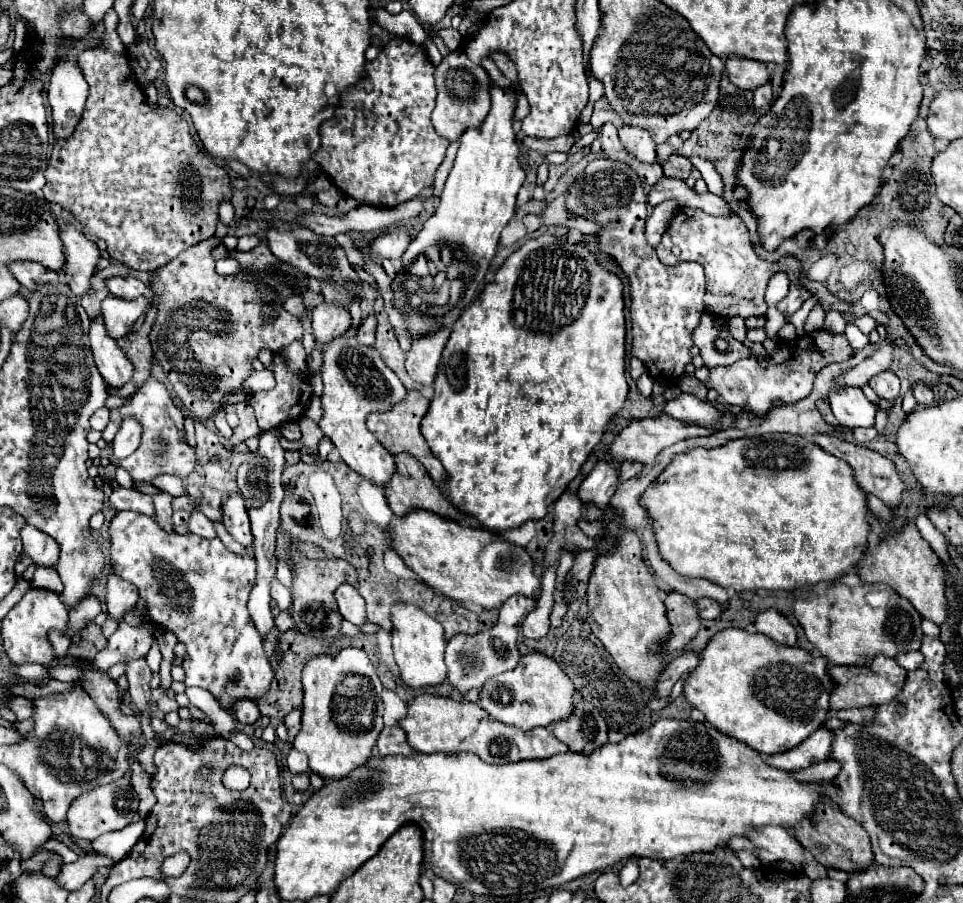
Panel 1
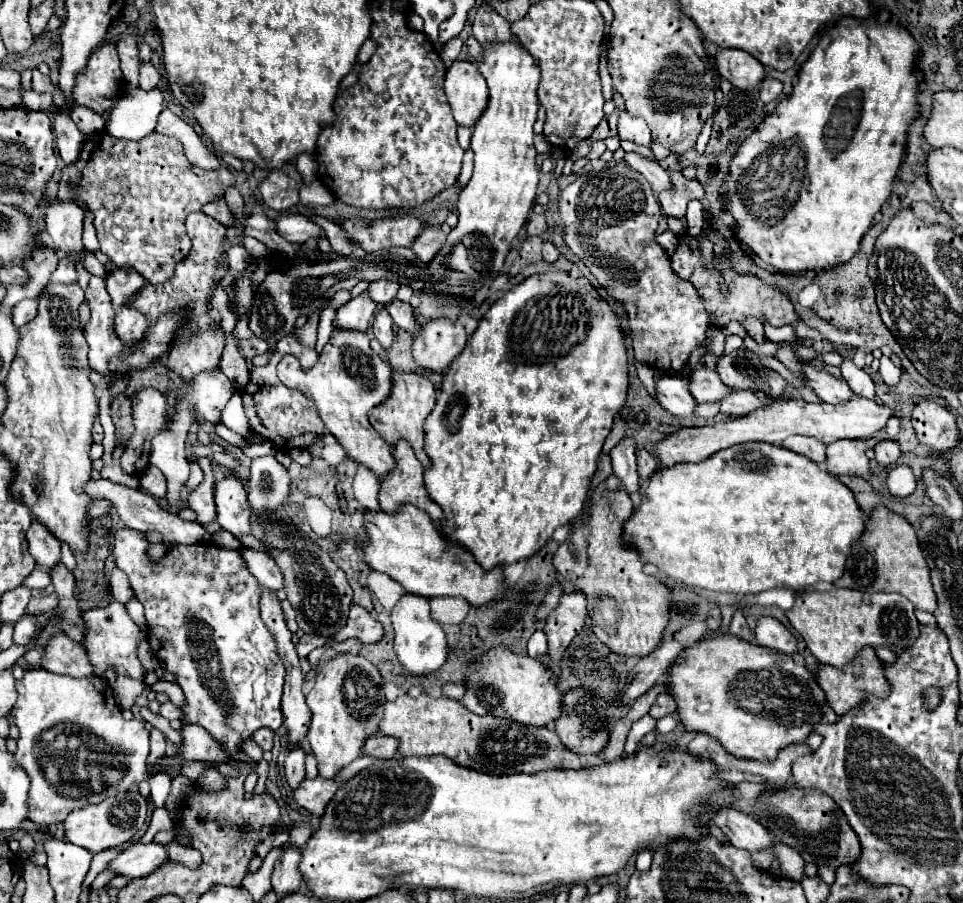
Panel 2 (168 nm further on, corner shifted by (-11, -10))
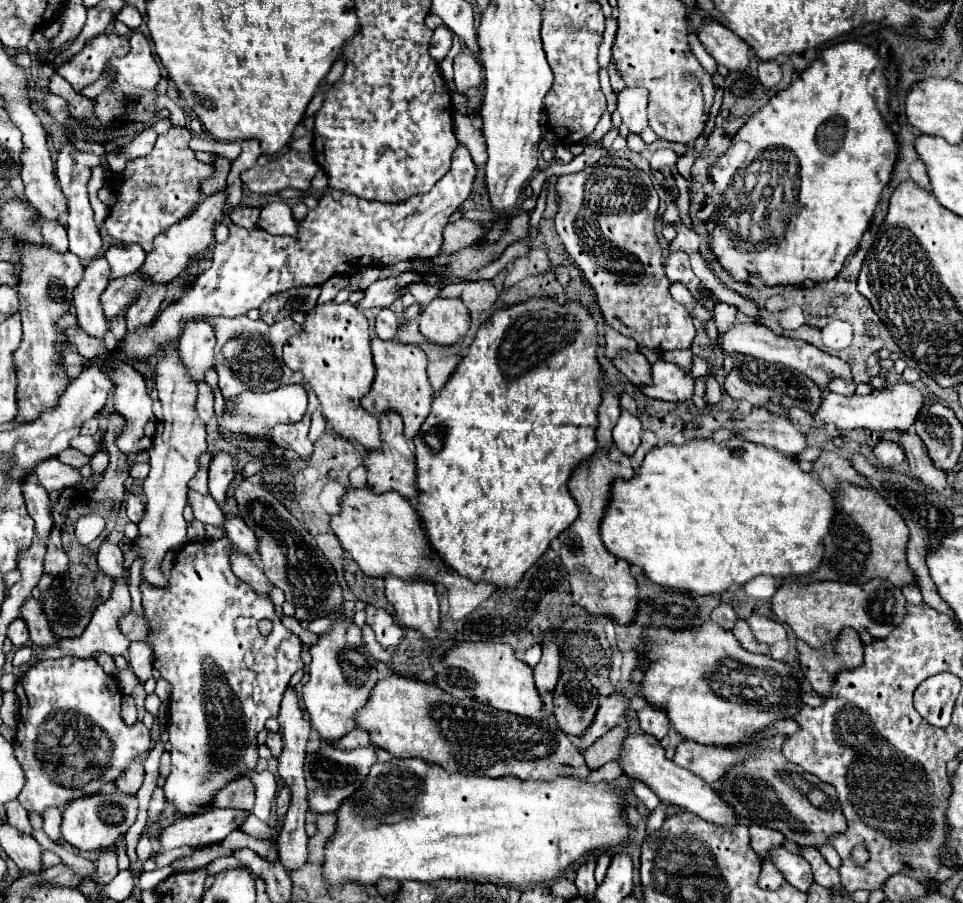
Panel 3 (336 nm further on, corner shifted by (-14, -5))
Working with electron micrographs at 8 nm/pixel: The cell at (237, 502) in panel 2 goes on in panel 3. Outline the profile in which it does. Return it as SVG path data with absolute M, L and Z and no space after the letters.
M223 451L215 453L209 463L209 493L219 505L225 503L225 493L233 477L235 477L235 467L231 455Z

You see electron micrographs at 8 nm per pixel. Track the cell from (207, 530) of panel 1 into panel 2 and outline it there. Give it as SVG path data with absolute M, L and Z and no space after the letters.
M102 478L102 480L88 482L88 494L92 498L96 498L96 500L108 498L112 502L112 506L118 510L118 516L124 522L124 526L134 528L134 530L140 530L140 532L158 530L158 532L162 532L164 542L170 544L170 546L174 546L174 544L200 544L200 542L208 542L210 540L210 532L202 524L182 520L176 512L168 512L168 510L160 508L158 502L154 500L154 496L150 496L144 490L126 488L126 486L120 486L116 482L110 482L110 480L104 480Z

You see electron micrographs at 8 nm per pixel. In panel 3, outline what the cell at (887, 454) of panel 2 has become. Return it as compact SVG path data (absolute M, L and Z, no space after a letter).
M881 441L879 445L875 445L873 453L887 467L897 467L897 465L901 465L905 461L903 449L895 441Z

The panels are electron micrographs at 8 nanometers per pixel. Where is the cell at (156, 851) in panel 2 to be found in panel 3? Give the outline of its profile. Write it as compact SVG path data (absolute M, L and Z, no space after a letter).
M211 809L203 815L193 815L191 819L177 819L171 827L167 827L159 841L163 851L177 847L197 847L223 841L231 831L239 829L251 811L241 809Z

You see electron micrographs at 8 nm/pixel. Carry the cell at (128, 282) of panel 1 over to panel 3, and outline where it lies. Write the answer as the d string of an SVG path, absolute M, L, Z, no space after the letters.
M117 243L105 251L105 259L111 265L111 277L127 277L143 265L145 251L137 243Z

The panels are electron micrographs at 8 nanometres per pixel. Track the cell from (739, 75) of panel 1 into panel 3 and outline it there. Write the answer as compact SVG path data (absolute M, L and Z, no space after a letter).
M705 19L703 27L697 31L699 41L705 51L721 65L731 71L743 71L749 63L749 47L739 39L739 35L731 33L727 27L717 23L715 19Z

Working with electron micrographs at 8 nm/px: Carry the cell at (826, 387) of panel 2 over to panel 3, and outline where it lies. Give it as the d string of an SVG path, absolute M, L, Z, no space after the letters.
M743 321L743 323L735 323L729 331L725 333L717 333L717 347L723 355L733 355L733 353L741 353L741 355L751 355L769 363L779 363L785 367L791 367L795 371L801 371L803 375L807 375L809 379L813 379L821 389L827 387L827 381L833 377L843 377L843 379L851 379L851 371L849 365L833 355L827 355L823 351L819 351L815 345L809 345L801 339L791 339L791 337L779 337L775 335L771 329L767 329L761 323L751 323L751 321Z

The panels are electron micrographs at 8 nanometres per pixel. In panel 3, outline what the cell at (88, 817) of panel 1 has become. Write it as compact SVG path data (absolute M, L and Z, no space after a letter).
M95 793L81 799L75 799L63 809L61 837L65 843L81 849L81 851L103 851L113 847L115 841L127 833L127 829L135 823L139 801L137 797L129 797L123 793Z

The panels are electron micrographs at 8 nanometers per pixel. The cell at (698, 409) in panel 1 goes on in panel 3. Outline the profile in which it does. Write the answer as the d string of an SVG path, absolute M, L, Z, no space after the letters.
M621 351L617 353L613 359L613 365L635 385L643 385L647 383L647 379L651 379L649 373L649 361L641 355L641 353L629 353L629 351Z

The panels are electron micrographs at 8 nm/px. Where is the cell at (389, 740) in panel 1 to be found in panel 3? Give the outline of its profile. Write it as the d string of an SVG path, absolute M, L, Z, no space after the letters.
M353 729L353 731L349 731L347 735L343 735L343 739L333 741L331 745L337 747L337 749L357 749L357 747L367 747L367 745L371 745L371 741L369 741L367 731Z

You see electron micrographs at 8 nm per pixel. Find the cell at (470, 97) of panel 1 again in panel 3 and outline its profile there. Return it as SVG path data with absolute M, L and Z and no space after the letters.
M459 53L453 59L453 71L455 71L453 81L459 91L467 91L483 83L483 69L471 53Z

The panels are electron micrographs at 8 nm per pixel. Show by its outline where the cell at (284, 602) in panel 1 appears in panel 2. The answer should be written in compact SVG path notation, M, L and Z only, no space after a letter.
M246 546L240 550L240 554L244 556L244 560L246 560L248 570L252 572L252 576L264 588L268 588L270 592L282 592L284 590L284 576L280 572L278 564L270 556L266 556L262 552L256 552L252 548L246 548Z

